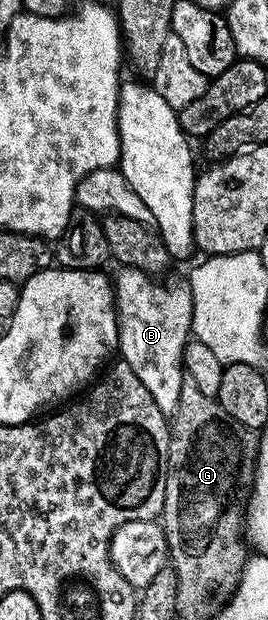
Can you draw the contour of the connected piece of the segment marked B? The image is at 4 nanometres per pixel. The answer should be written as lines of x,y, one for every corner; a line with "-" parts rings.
122,266
119,271
112,278
114,310
118,314
117,353
136,372
140,384
148,388
152,400
156,400
156,408
172,416
184,377
182,353
192,338
192,288
185,277
159,280
131,266

